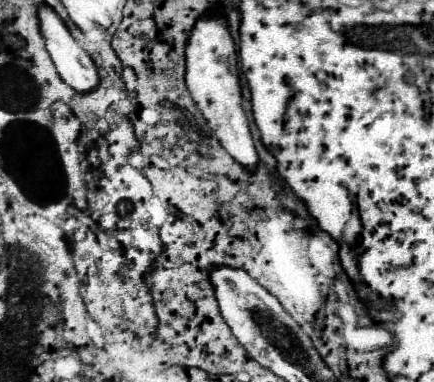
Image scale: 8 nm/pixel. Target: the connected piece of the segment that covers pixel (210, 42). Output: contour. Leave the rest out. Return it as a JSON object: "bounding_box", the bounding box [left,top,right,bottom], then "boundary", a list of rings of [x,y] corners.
{"bounding_box":[185,17,259,169],"boundary":[[[201,17],[191,31],[187,43],[187,75],[185,83],[191,91],[193,101],[201,109],[203,117],[207,119],[211,131],[225,147],[225,151],[245,169],[255,169],[259,163],[257,149],[249,135],[249,121],[241,107],[241,85],[239,85],[239,71],[237,71],[237,51],[235,43],[227,31],[225,17]]]}

